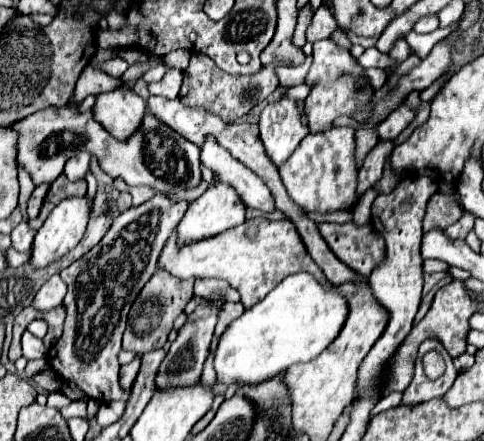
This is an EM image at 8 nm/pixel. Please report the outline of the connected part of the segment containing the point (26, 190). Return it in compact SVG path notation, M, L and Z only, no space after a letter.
M18 166L18 181L20 184L20 194L18 200L18 206L23 216L23 221L28 222L29 217L27 215L27 201L35 188L30 175L24 170L22 166Z

